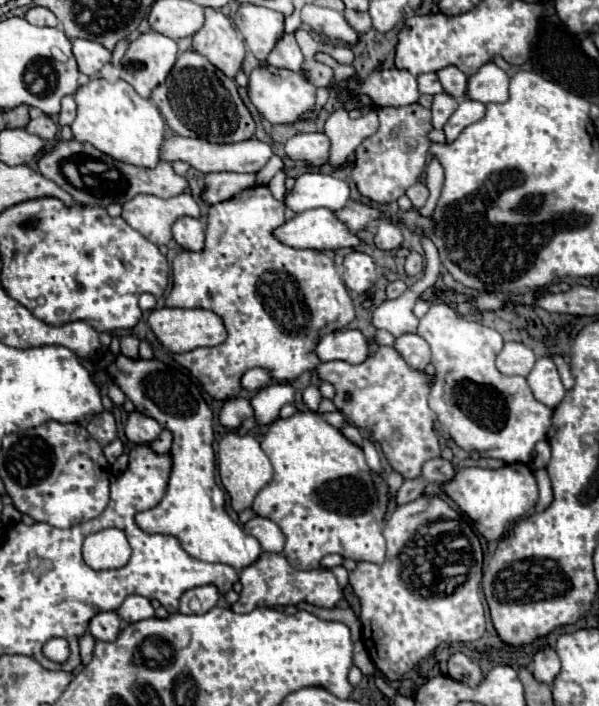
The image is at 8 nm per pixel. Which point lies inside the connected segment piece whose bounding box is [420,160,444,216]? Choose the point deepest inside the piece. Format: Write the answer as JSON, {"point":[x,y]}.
{"point":[435,173]}

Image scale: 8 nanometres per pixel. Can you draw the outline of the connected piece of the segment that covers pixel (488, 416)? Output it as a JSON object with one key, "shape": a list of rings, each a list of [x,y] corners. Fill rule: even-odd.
{"shape":[[[430,304],[428,314],[420,318],[418,334],[430,344],[436,368],[430,408],[448,428],[452,440],[466,452],[496,450],[496,458],[508,464],[528,464],[534,444],[546,438],[552,410],[534,398],[526,378],[504,376],[496,370],[494,360],[502,350],[502,336],[488,326],[460,318],[444,304]]]}

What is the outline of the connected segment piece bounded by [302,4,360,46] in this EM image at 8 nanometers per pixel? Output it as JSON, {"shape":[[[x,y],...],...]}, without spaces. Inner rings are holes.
{"shape":[[[306,4],[302,8],[302,22],[316,34],[326,36],[330,40],[342,40],[348,46],[354,46],[360,40],[360,34],[344,20],[344,16],[330,8]]]}

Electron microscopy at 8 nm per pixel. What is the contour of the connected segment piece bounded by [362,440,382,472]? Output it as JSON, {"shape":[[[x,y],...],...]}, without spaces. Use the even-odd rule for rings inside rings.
{"shape":[[[364,440],[362,450],[364,450],[364,456],[366,456],[368,466],[372,468],[372,472],[380,472],[380,470],[382,470],[382,466],[380,466],[380,458],[378,458],[378,452],[376,452],[374,444],[372,444],[372,442],[368,442],[368,440]]]}

